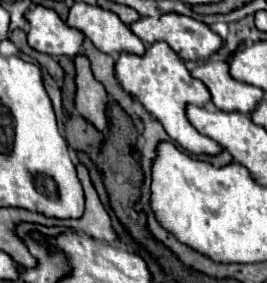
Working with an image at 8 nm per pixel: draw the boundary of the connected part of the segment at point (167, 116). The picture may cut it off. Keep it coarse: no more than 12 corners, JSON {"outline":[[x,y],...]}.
{"outline":[[164,45],[120,53],[116,73],[190,153],[222,147],[186,119],[206,85]]}

